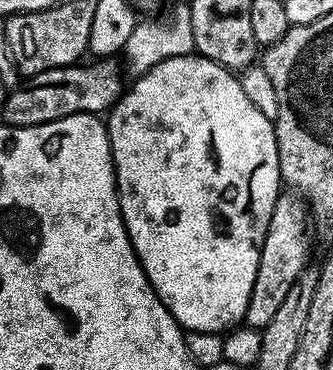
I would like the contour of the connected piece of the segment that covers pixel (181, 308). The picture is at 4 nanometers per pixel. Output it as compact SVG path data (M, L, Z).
M195 51L178 55L174 59L162 59L162 63L150 67L150 71L139 74L133 81L136 82L133 85L131 82L125 88L106 117L110 151L116 172L116 190L120 196L120 210L128 238L142 263L142 271L150 287L181 329L211 333L231 330L239 326L246 315L250 291L254 287L254 275L258 275L258 259L262 243L270 227L270 215L274 215L274 203L282 192L273 118L262 115L262 111L258 111L258 107L250 103L246 91L242 91L239 76L233 70L223 69L218 63L201 57Z

